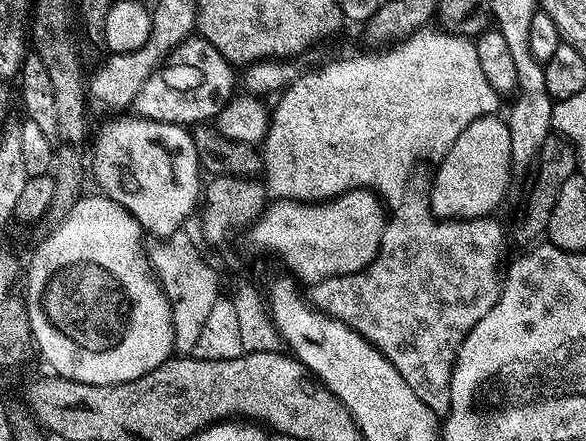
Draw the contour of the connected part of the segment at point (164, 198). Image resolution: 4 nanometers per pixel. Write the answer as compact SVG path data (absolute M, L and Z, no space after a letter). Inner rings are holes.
M117 117L114 123L109 123L101 131L101 136L97 139L97 144L93 147L93 163L91 159L91 175L97 178L100 194L106 195L111 201L118 203L120 207L125 209L131 215L134 221L141 226L142 232L146 236L155 235L158 240L166 239L169 235L176 231L182 230L186 226L185 222L189 219L189 214L196 212L199 207L199 200L203 194L203 168L201 165L201 156L197 154L195 149L195 141L192 134L180 123L156 123L150 119L140 117L132 117L133 119L121 119L125 117Z

